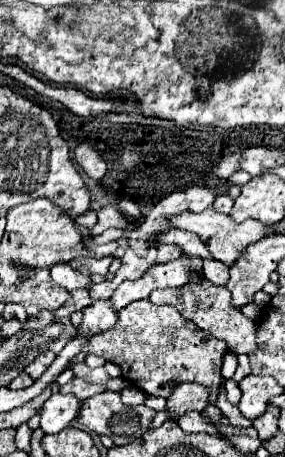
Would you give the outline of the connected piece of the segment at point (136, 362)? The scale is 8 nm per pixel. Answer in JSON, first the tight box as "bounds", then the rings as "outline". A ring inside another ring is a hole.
{"bounds":[66,299,228,403],"outline":[[[140,299],[120,309],[116,325],[104,335],[96,335],[94,339],[90,339],[88,345],[84,345],[84,349],[76,355],[76,359],[68,363],[66,369],[72,369],[76,363],[84,363],[84,357],[92,353],[118,365],[122,369],[122,377],[130,379],[130,385],[142,389],[148,395],[166,399],[168,395],[172,395],[172,379],[178,379],[178,383],[196,381],[212,391],[214,403],[218,395],[218,385],[222,381],[220,367],[226,351],[228,347],[224,341],[196,331],[196,327],[192,327],[192,323],[186,323],[186,319],[174,307],[156,307],[148,299]]]}

